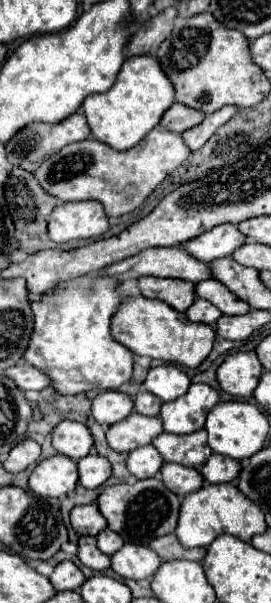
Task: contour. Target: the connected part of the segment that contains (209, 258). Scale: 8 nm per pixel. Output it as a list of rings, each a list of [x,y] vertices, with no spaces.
[[[218,224],[216,228],[204,232],[202,236],[184,242],[182,248],[202,262],[214,262],[216,258],[230,256],[244,242],[246,236],[238,232],[238,224]]]

